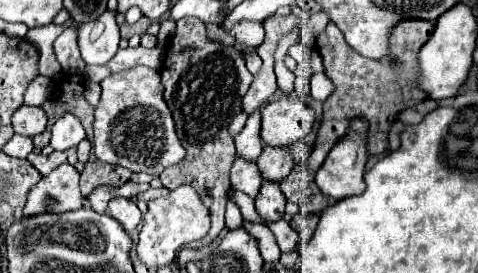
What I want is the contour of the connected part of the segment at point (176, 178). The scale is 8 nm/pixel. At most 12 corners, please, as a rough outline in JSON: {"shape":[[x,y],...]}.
{"shape":[[176,22],[160,74],[186,158],[158,178],[196,188],[224,230],[228,124],[252,74],[244,54]]}

